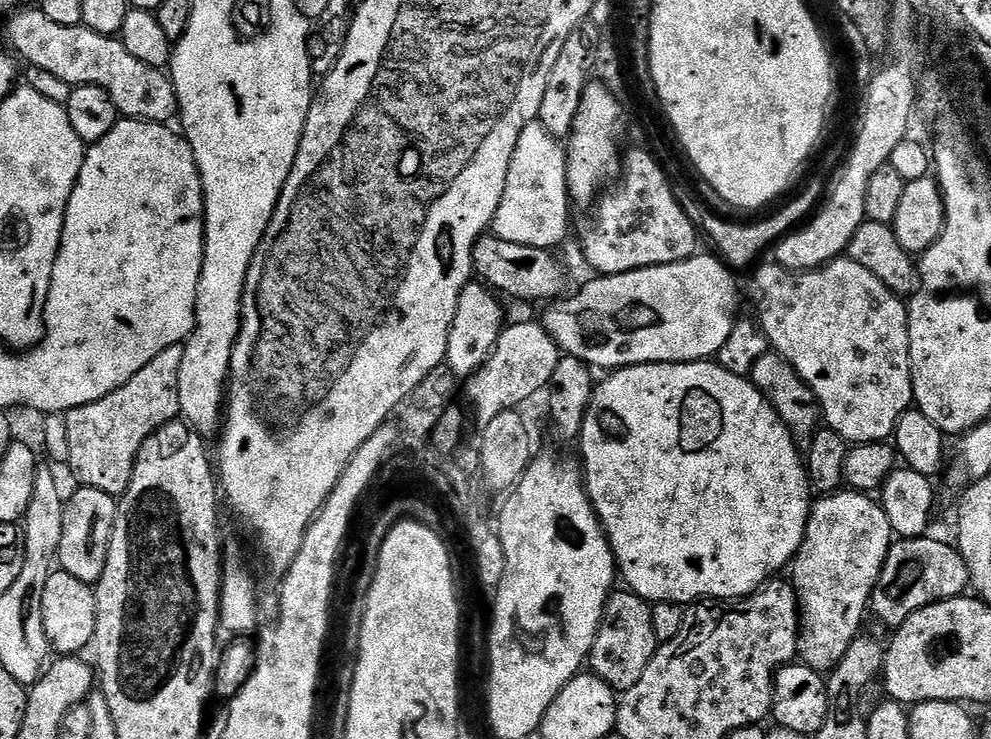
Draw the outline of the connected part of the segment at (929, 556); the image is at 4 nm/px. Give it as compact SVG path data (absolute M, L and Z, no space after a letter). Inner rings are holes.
M931 535L915 536L913 540L897 539L888 551L882 574L872 592L871 615L877 616L889 630L899 628L910 614L922 610L940 600L953 600L969 591L965 562L957 547L940 540L931 540Z

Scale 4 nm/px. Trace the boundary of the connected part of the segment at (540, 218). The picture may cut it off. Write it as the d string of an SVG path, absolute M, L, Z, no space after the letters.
M538 122L527 124L518 134L518 146L514 146L514 154L510 158L510 170L506 174L506 190L502 190L502 202L498 206L496 216L492 219L491 231L506 242L518 242L522 246L555 249L569 239L568 232L568 158L561 141L555 140Z

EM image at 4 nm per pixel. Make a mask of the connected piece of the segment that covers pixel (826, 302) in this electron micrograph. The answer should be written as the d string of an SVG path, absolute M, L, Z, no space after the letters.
M847 258L799 274L775 262L763 264L752 276L752 300L756 303L755 319L771 351L790 362L792 369L808 383L820 403L823 423L849 445L887 441L914 404L907 303L878 282L870 270Z

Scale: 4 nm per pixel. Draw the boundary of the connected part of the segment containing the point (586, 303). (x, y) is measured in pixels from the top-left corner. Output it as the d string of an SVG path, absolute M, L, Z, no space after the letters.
M697 254L689 260L683 260L677 264L639 268L633 272L614 274L613 276L597 275L590 283L583 285L577 291L580 292L577 296L570 297L571 295L569 295L567 298L557 299L545 307L548 309L545 310L544 317L542 317L544 329L556 345L559 346L563 355L578 358L583 364L588 365L593 370L599 370L599 368L615 370L618 368L629 368L635 364L690 364L694 360L707 360L715 357L720 351L722 342L726 342L726 338L730 338L730 330L736 324L738 313L736 313L736 280L732 277L735 275L729 271L723 260L715 255L712 256Z

